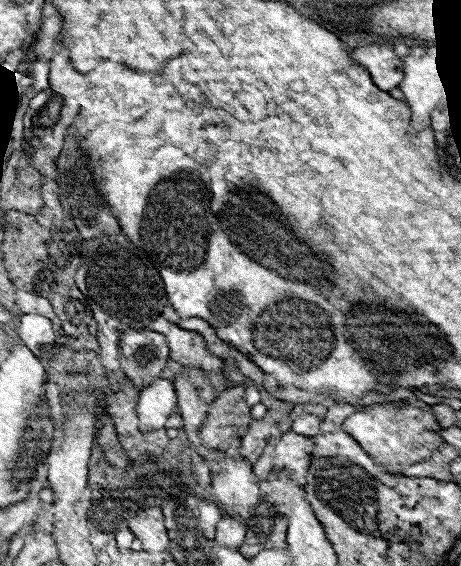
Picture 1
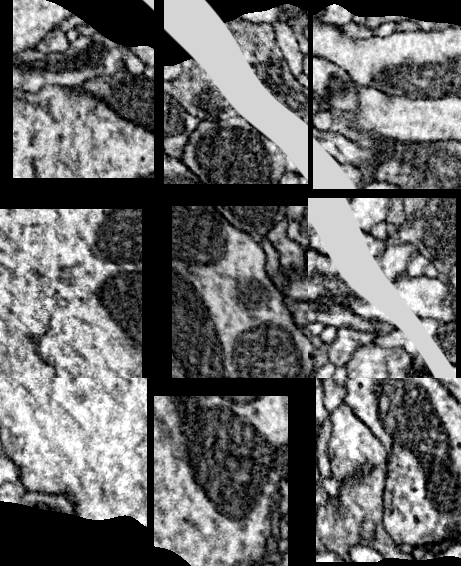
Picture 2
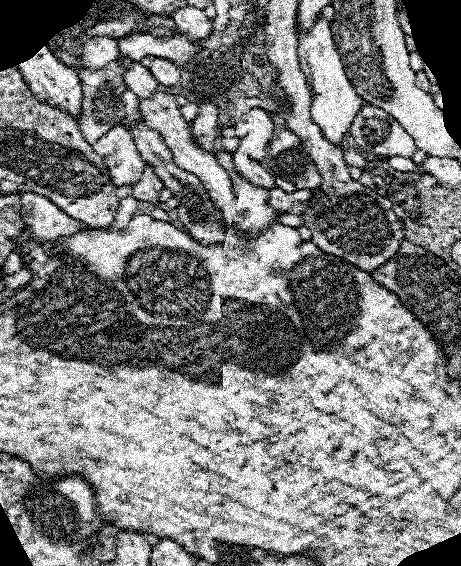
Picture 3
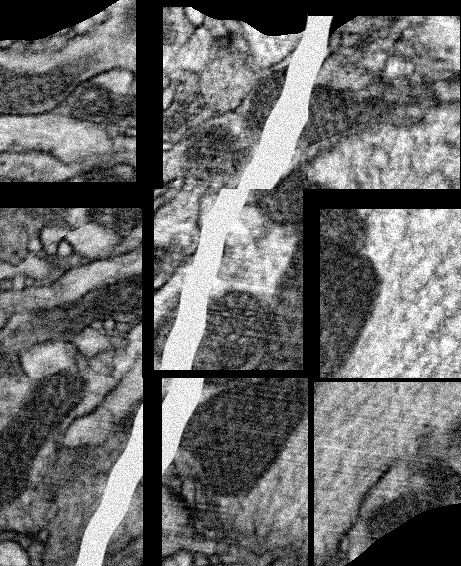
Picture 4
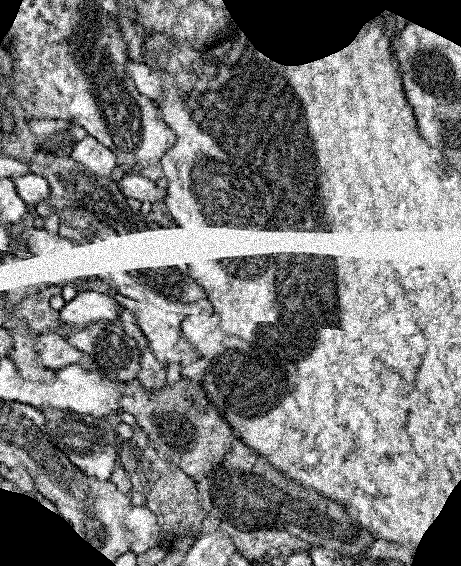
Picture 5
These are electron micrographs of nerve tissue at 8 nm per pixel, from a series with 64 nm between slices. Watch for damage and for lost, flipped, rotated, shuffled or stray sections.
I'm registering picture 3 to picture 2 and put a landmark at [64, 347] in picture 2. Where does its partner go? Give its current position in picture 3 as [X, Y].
[242, 418]

